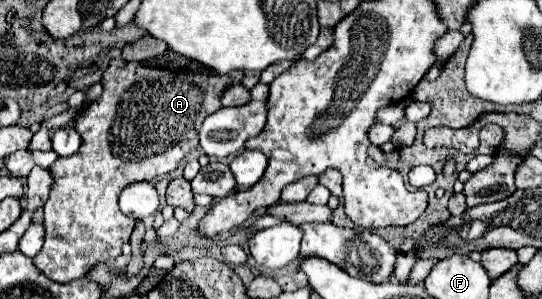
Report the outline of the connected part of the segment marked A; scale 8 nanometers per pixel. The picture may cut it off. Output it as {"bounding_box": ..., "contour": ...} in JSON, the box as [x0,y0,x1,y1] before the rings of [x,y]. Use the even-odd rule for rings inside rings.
{"bounding_box":[34,58,236,282],"contour":[[[116,58],[110,62],[102,76],[104,94],[86,106],[76,118],[76,130],[82,136],[82,146],[74,156],[58,158],[50,170],[54,184],[50,198],[44,204],[44,228],[46,238],[38,256],[34,256],[36,268],[54,282],[70,282],[84,278],[98,262],[114,260],[122,254],[122,244],[128,242],[134,230],[134,218],[128,218],[118,208],[120,190],[128,184],[154,180],[158,176],[174,172],[184,156],[198,146],[198,132],[204,118],[222,108],[220,98],[228,86],[236,80],[236,72],[230,74],[188,74],[162,68],[150,68],[140,62],[126,62]]]}

